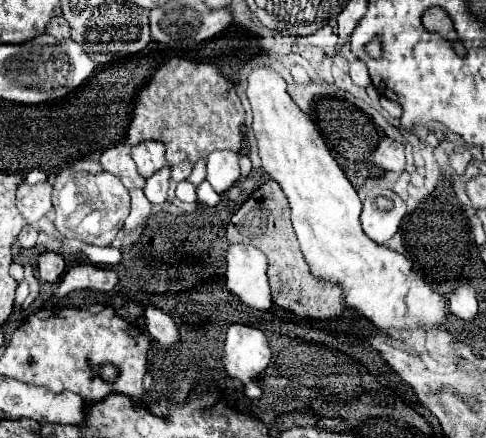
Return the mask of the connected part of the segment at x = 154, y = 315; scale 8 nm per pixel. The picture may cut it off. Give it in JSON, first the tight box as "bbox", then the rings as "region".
{"bbox":[143,305,179,347],"region":[[[145,305],[143,317],[145,317],[147,331],[151,333],[153,339],[159,341],[161,347],[169,347],[179,341],[179,333],[177,333],[177,327],[175,327],[171,315],[163,313],[161,309],[157,309],[153,305]]]}

